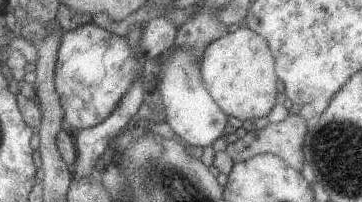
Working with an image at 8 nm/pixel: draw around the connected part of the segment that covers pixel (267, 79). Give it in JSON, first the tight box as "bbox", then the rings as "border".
{"bbox":[200,27,277,120],"border":[[[239,27],[237,31],[227,33],[214,40],[202,54],[200,60],[202,79],[208,91],[219,105],[219,108],[229,116],[236,116],[239,120],[255,120],[255,118],[268,117],[277,100],[276,62],[267,39],[257,34],[252,28]]]}

